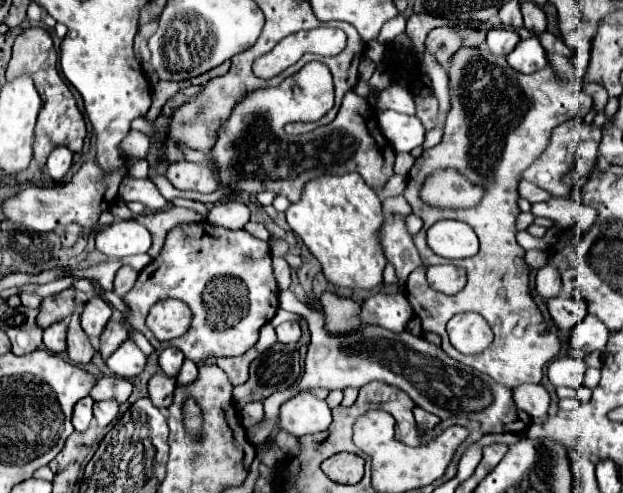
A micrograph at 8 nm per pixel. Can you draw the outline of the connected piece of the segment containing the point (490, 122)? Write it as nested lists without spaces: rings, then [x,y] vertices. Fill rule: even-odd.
[[[462,46],[452,58],[450,58],[450,66],[448,66],[448,78],[450,78],[450,110],[444,122],[444,138],[438,146],[426,150],[420,158],[416,158],[416,164],[410,170],[410,178],[406,178],[406,190],[404,190],[404,198],[410,202],[412,210],[416,216],[420,216],[424,220],[422,230],[414,236],[414,244],[422,256],[424,266],[430,264],[454,264],[460,266],[468,272],[468,284],[464,286],[464,290],[460,290],[454,296],[436,292],[428,286],[426,282],[426,270],[418,268],[416,272],[412,272],[406,280],[406,298],[414,310],[414,314],[420,318],[422,322],[422,330],[424,332],[434,332],[442,338],[442,350],[466,364],[472,366],[484,374],[488,374],[490,378],[494,378],[496,382],[508,384],[510,388],[516,388],[520,384],[538,384],[544,376],[544,366],[550,364],[558,352],[560,352],[560,338],[548,330],[542,312],[538,310],[532,294],[530,294],[530,268],[524,260],[524,248],[518,246],[516,242],[516,218],[520,214],[518,208],[518,182],[522,172],[528,168],[528,164],[536,162],[544,150],[550,144],[550,136],[554,132],[556,126],[572,120],[572,118],[580,118],[586,116],[592,108],[592,98],[574,82],[562,82],[556,80],[552,68],[544,68],[540,72],[534,74],[516,74],[514,70],[510,70],[506,66],[506,58],[504,56],[496,56],[488,50],[482,50],[478,46]],[[438,170],[458,170],[466,180],[470,180],[472,184],[480,186],[484,190],[482,200],[472,206],[472,208],[432,208],[430,204],[426,204],[420,198],[420,188],[424,184],[424,180],[428,176],[432,176]],[[444,218],[452,218],[452,220],[462,220],[468,222],[468,226],[472,226],[472,230],[476,232],[478,240],[480,240],[480,252],[472,258],[464,258],[464,260],[446,260],[436,256],[428,244],[426,244],[426,230]],[[458,312],[478,312],[482,314],[482,318],[490,324],[492,332],[494,332],[494,342],[490,344],[488,350],[484,350],[482,354],[474,354],[472,358],[458,358],[458,354],[452,354],[452,344],[448,342],[448,334],[446,334],[446,322],[458,314]]]

